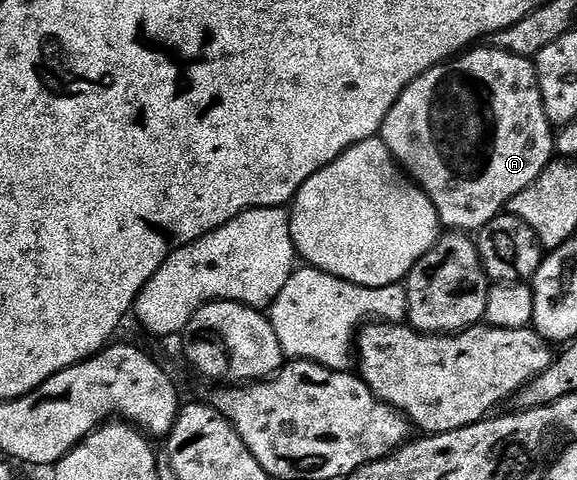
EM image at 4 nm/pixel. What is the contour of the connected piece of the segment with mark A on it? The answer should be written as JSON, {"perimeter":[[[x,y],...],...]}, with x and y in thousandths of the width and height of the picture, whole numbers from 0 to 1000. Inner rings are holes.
{"perimeter":[[[830,100],[811,102],[808,108],[797,110],[787,125],[776,125],[766,138],[754,138],[723,167],[716,167],[716,175],[709,175],[709,183],[702,183],[702,192],[695,192],[688,217],[681,217],[674,242],[667,242],[660,273],[662,292],[674,308],[678,323],[685,327],[685,335],[698,348],[712,377],[738,400],[750,433],[757,433],[763,465],[782,483],[828,483],[835,479],[841,467],[847,467],[847,458],[854,458],[884,431],[889,408],[896,408],[896,400],[917,392],[917,383],[924,383],[924,375],[931,375],[931,367],[938,367],[938,358],[965,321],[965,279],[955,252],[945,242],[945,217],[938,200],[925,127],[903,117],[889,117],[873,104],[823,102]]]}

